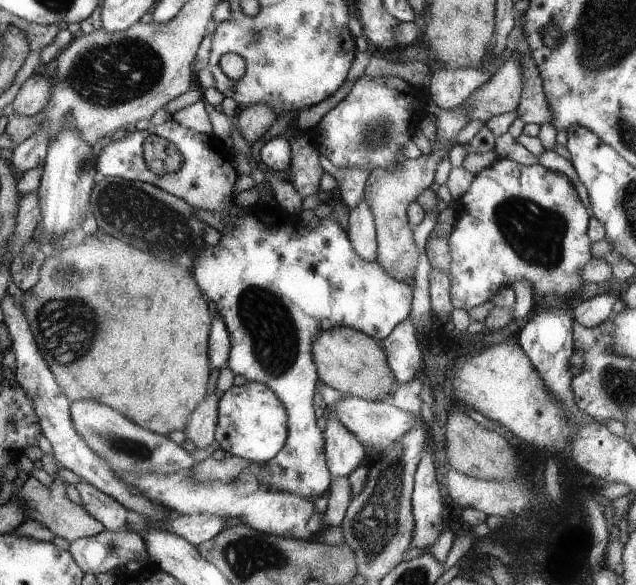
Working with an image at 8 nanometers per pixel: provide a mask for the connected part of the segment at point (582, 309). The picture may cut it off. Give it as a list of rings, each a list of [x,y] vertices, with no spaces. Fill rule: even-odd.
[[[611,292],[594,296],[586,302],[580,302],[576,308],[572,309],[574,318],[581,326],[593,328],[602,325],[613,313],[613,306],[618,296]]]

